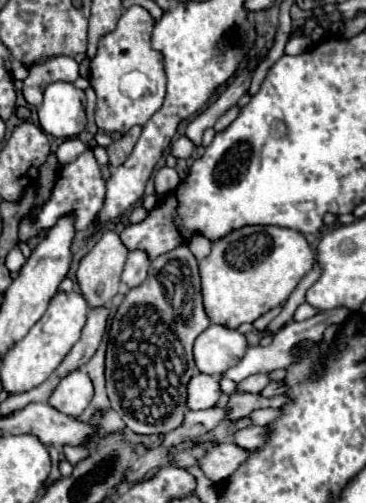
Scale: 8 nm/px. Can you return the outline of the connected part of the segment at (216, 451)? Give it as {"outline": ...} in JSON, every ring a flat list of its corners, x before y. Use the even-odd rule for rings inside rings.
{"outline":[[227,440,203,452,199,456,199,464,211,482,223,486,235,474,235,468,247,460,247,456,251,456,251,450,239,448,235,442]]}

